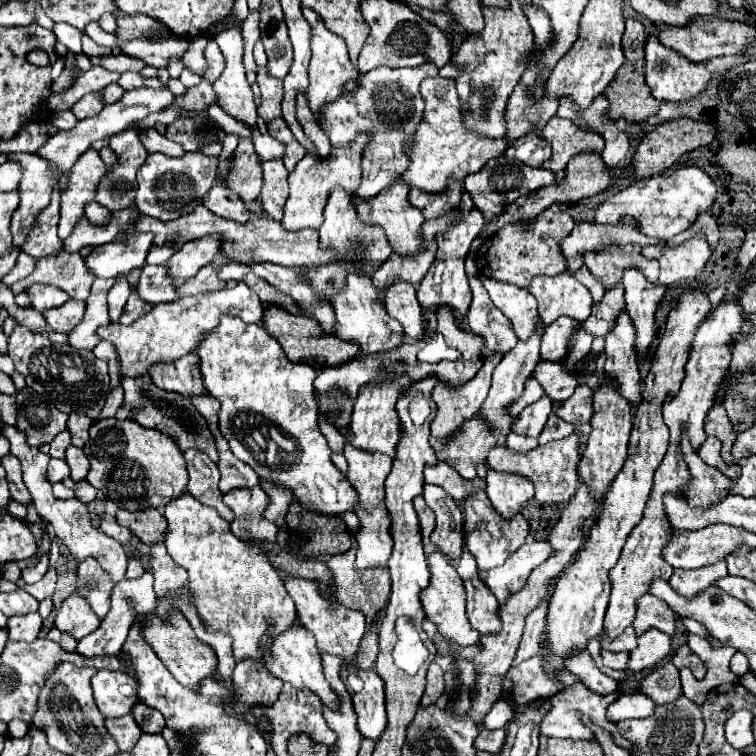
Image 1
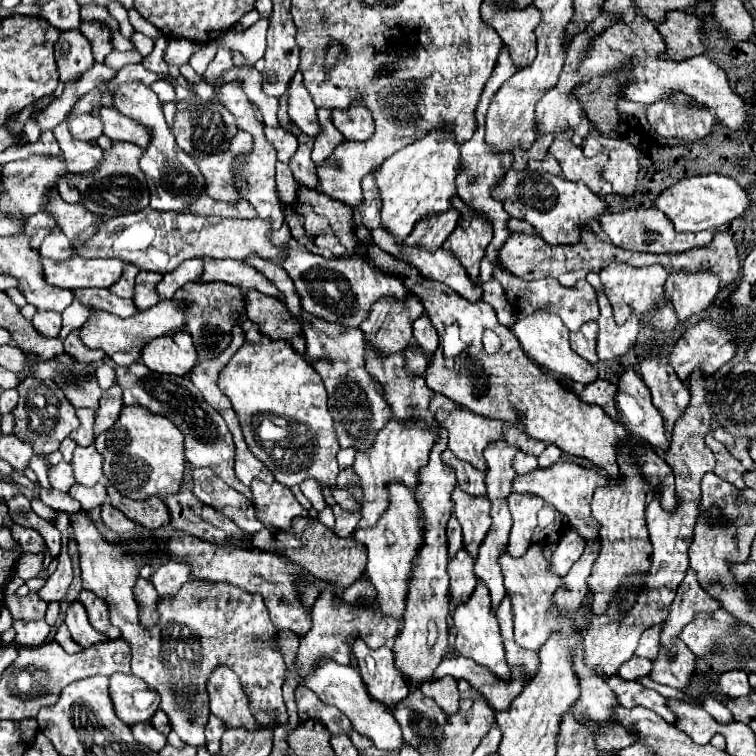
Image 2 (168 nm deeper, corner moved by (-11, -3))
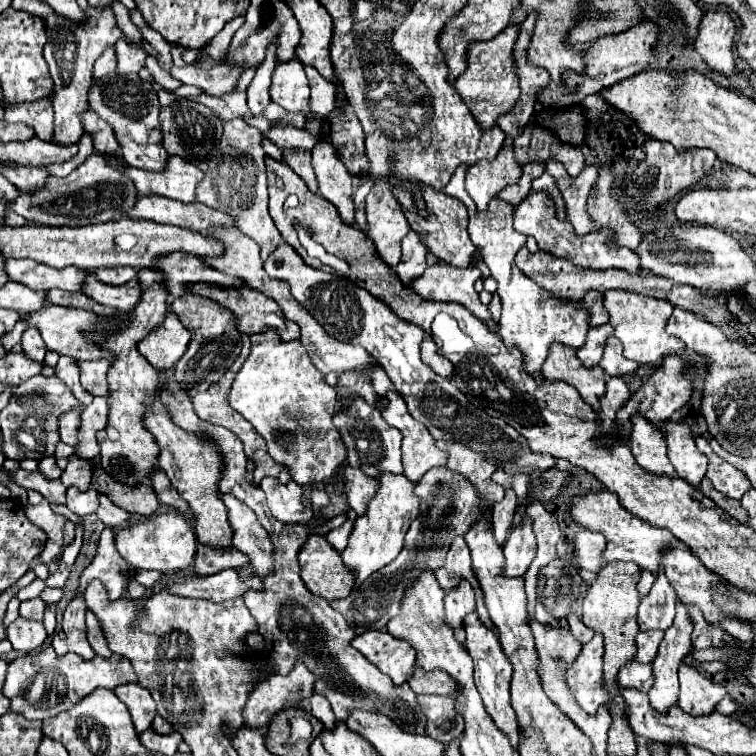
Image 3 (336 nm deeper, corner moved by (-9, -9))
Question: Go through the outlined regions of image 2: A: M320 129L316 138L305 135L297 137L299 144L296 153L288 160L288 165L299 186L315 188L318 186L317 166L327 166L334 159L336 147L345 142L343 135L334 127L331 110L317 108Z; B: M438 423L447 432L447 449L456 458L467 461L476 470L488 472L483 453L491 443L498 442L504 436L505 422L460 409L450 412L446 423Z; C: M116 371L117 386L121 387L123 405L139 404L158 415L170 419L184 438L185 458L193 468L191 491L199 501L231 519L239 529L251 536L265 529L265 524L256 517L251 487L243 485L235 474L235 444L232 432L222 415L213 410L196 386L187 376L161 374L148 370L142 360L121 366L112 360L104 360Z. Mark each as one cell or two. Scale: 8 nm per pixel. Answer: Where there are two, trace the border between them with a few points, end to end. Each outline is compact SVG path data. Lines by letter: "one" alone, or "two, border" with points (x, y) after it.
A: two, border (315, 138), (310, 151), (310, 158), (317, 165)
B: one
C: two, border (193, 468), (206, 466), (251, 501)

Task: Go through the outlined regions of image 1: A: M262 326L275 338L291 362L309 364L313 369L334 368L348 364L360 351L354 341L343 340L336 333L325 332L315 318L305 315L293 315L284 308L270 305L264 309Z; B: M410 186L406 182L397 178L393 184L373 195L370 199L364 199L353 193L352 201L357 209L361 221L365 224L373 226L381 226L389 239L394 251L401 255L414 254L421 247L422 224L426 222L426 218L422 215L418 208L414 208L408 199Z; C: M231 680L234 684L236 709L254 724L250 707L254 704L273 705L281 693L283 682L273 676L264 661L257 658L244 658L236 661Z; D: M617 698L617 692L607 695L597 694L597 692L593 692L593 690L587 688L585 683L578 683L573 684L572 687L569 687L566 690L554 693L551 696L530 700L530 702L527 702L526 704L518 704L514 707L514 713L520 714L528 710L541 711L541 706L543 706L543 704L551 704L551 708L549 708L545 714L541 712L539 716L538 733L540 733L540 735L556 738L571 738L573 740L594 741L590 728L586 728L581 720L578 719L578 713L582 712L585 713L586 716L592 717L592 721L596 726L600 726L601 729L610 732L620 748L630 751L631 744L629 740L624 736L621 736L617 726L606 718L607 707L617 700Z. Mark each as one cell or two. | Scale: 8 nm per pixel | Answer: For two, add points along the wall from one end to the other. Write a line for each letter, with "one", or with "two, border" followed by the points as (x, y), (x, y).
A: one
B: one
C: one
D: one

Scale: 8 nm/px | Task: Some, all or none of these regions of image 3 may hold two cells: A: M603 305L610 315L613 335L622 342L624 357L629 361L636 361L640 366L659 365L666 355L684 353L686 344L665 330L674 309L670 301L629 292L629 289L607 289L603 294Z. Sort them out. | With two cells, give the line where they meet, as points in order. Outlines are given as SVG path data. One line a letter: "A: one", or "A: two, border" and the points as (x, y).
A: one

